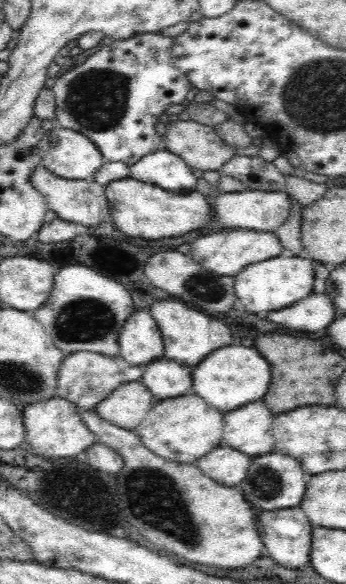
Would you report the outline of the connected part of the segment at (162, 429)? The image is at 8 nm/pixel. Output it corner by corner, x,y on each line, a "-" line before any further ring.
177,396
173,400
155,401
153,408
134,428
140,435
145,448
155,452
163,459
175,460
177,463
195,463
207,452
221,445
224,429
224,413
205,404
200,396

